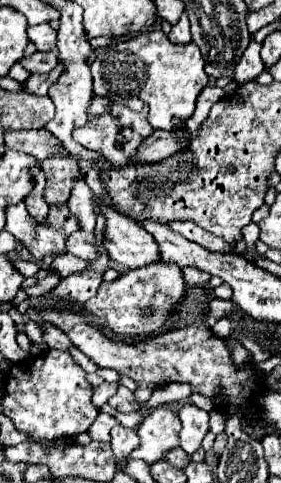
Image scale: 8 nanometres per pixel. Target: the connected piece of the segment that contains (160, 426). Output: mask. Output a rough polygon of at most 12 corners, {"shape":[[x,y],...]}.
{"shape":[[153,409],[137,427],[141,445],[129,457],[149,465],[179,447],[181,421]]}

